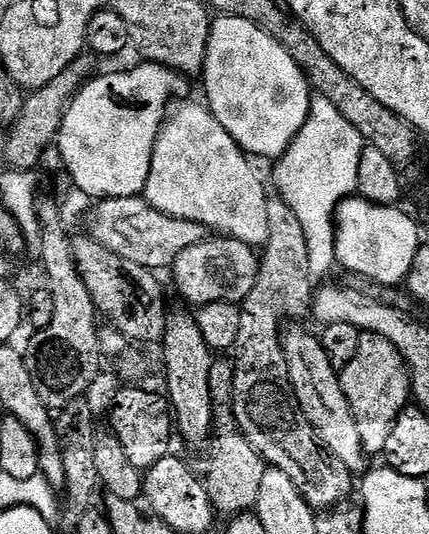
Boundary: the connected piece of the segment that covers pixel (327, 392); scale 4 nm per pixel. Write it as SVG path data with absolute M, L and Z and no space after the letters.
M285 329L282 341L292 392L304 419L315 428L316 437L323 442L324 447L334 456L338 456L338 460L346 464L353 476L367 474L370 470L370 458L362 444L362 436L358 436L356 417L346 400L346 392L342 392L339 373L330 364L330 356L326 356L319 337L308 330Z

